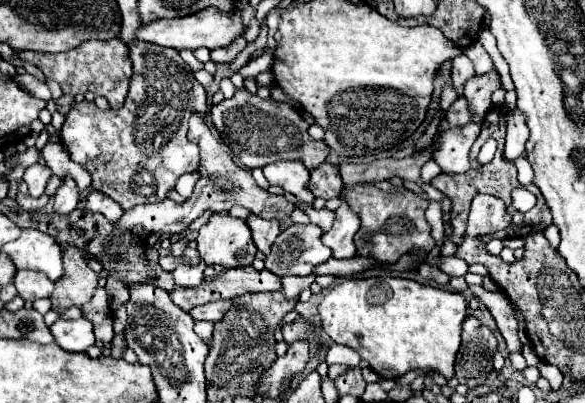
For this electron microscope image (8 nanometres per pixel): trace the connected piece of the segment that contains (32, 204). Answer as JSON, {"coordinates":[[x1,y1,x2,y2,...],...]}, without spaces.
{"coordinates":[[17,193,17,203,19,203,19,207,21,209,25,209,25,211,39,211,41,207,45,207,47,205,47,201,51,199,47,193,43,193,39,199,35,199,35,197,31,197,31,195,25,195,25,193]]}

